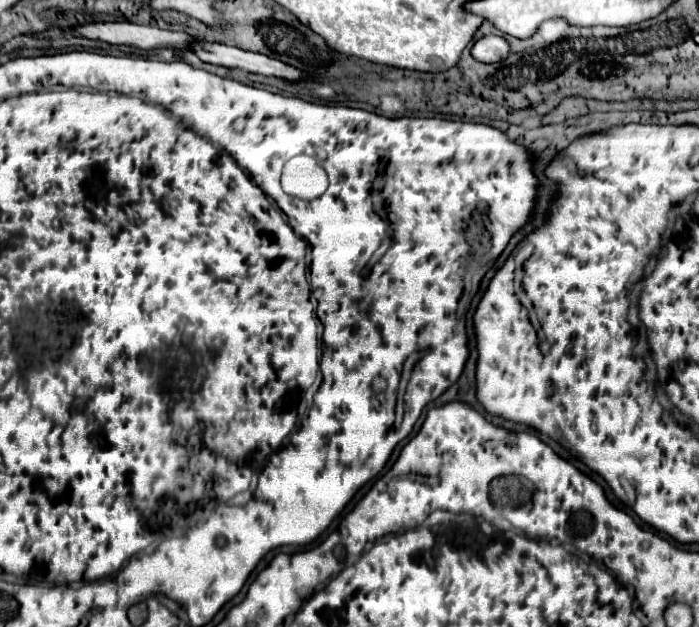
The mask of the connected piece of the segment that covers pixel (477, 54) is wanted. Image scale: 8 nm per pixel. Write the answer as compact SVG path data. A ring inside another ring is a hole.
M486 35L472 45L472 57L480 63L496 63L508 55L508 43L498 35Z

